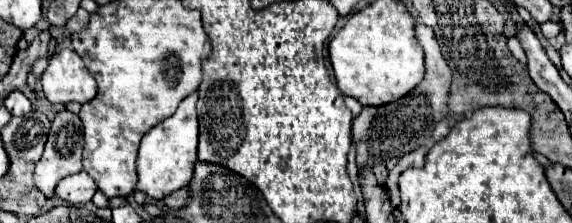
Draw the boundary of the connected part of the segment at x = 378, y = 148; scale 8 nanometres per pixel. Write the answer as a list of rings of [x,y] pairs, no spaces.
[[[416,22],[416,40],[424,48],[424,58],[426,58],[426,76],[424,80],[414,88],[414,92],[398,102],[390,102],[386,106],[366,106],[362,108],[362,114],[352,122],[352,134],[354,140],[358,142],[356,150],[356,162],[360,168],[368,166],[374,170],[376,180],[380,184],[386,182],[390,168],[396,164],[400,156],[406,152],[416,150],[422,146],[430,136],[434,126],[448,114],[448,94],[450,94],[450,82],[452,82],[452,70],[448,68],[448,62],[440,50],[440,44],[436,40],[436,34],[432,32],[430,26],[424,22]]]

